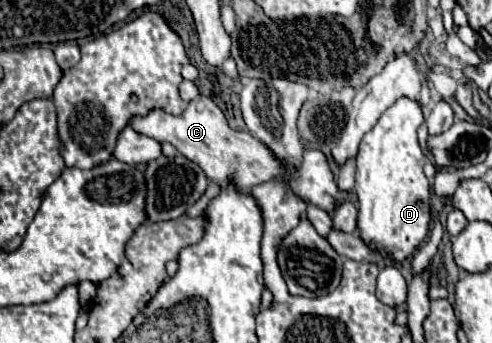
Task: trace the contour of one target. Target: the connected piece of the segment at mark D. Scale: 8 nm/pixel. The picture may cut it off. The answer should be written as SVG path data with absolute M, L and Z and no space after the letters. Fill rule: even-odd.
M398 99L386 109L370 133L364 135L356 157L356 197L358 197L358 235L372 249L390 255L394 261L412 257L426 239L432 221L432 189L422 167L426 157L418 145L416 129L424 123L418 101Z

